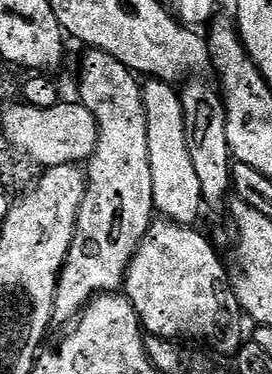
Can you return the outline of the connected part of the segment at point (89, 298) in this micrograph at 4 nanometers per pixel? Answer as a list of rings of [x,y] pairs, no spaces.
[[[88,48],[79,69],[78,100],[93,115],[99,132],[99,142],[95,154],[86,162],[87,190],[85,199],[79,205],[79,215],[75,219],[73,243],[67,252],[67,262],[59,273],[55,292],[54,320],[74,322],[87,306],[100,295],[119,293],[124,288],[126,271],[135,252],[145,239],[146,232],[156,216],[153,199],[153,167],[149,163],[149,123],[145,115],[143,85],[140,78],[117,63],[113,55],[100,49]]]

